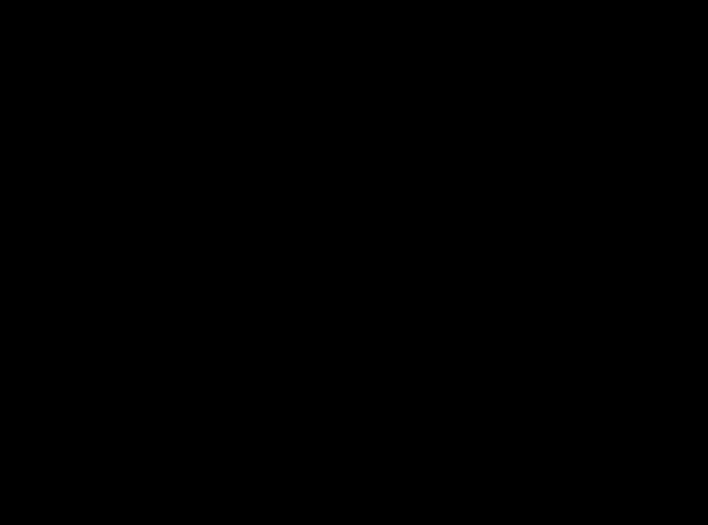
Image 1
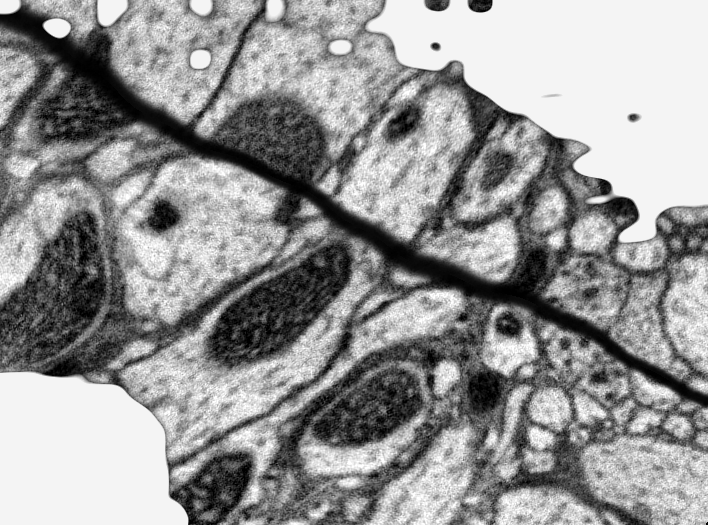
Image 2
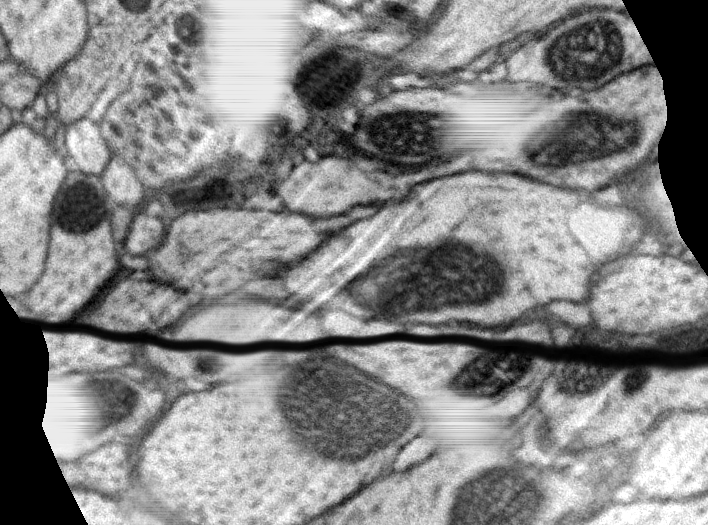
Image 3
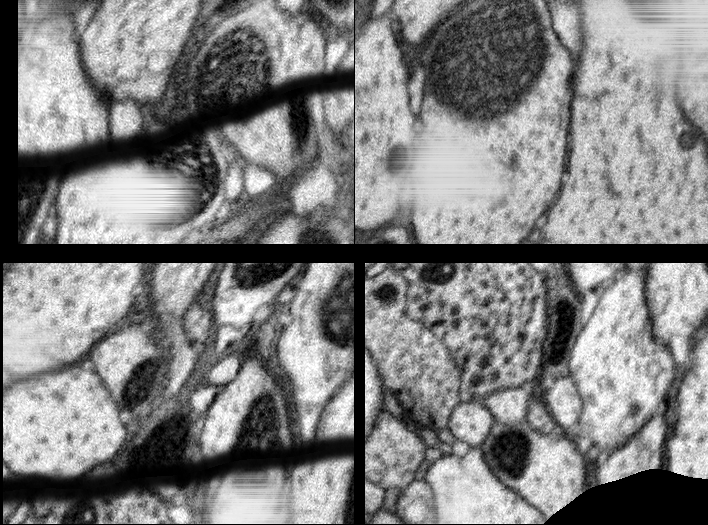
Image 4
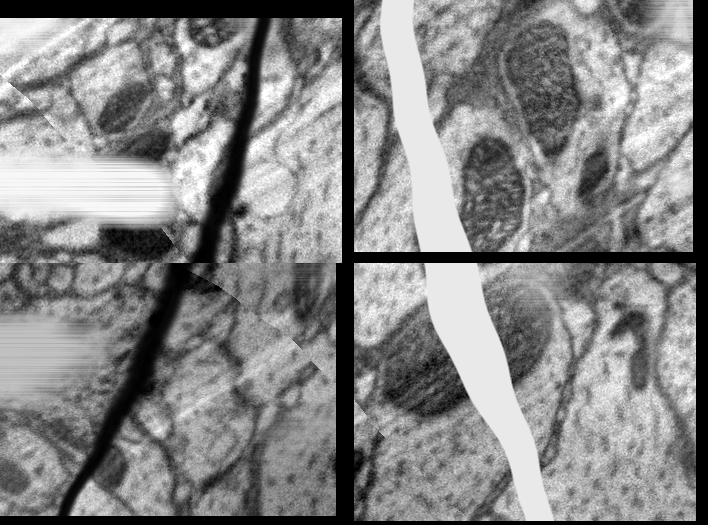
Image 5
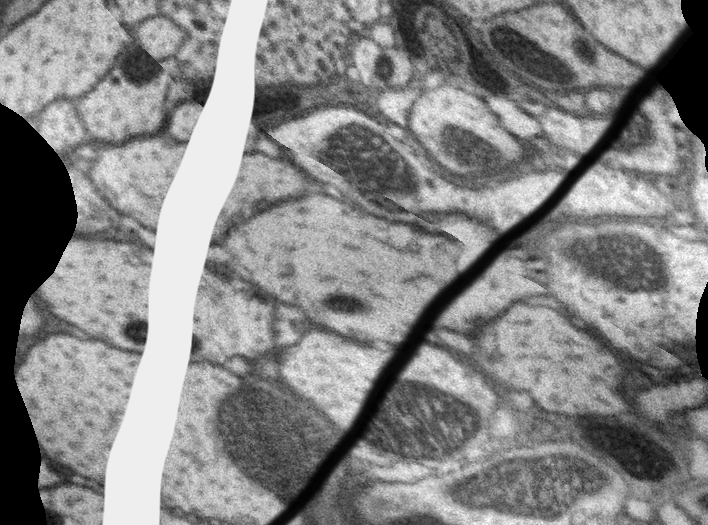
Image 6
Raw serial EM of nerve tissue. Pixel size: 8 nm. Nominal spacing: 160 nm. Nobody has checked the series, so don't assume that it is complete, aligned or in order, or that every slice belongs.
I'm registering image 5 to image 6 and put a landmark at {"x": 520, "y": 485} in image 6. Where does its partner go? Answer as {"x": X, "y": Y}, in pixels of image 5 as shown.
{"x": 548, "y": 124}

